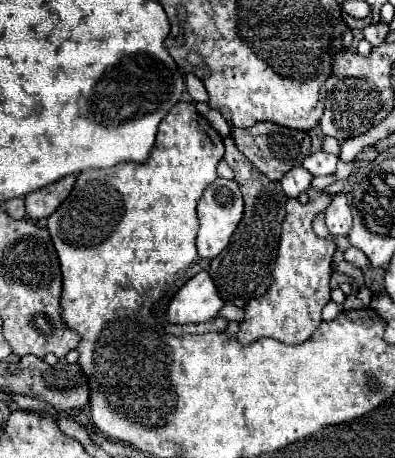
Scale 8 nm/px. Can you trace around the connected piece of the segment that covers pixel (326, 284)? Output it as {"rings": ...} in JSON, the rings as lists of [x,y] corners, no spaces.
{"rings":[[[312,188],[312,198],[308,204],[300,204],[298,200],[288,200],[286,202],[286,218],[282,222],[282,234],[280,234],[280,244],[278,244],[278,256],[276,256],[276,268],[274,268],[274,284],[266,290],[264,296],[254,298],[246,304],[244,308],[244,318],[240,322],[240,332],[238,332],[238,342],[248,346],[254,340],[262,336],[276,338],[286,344],[302,344],[306,338],[312,336],[312,332],[320,326],[322,322],[322,308],[330,302],[330,276],[332,276],[332,256],[336,250],[336,244],[332,240],[318,238],[316,232],[312,230],[312,220],[316,218],[318,212],[326,208],[326,192],[314,190]]]}

